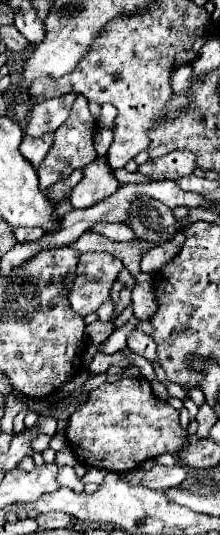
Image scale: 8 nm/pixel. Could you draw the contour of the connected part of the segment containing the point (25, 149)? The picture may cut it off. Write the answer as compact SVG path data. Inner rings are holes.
M50 132L50 134L44 134L44 136L40 136L40 138L28 136L28 138L24 138L22 144L20 144L20 152L22 152L22 156L24 156L34 168L38 168L40 162L44 160L44 156L48 154L50 146L52 146L52 140L54 140L54 134L52 134L52 132Z

